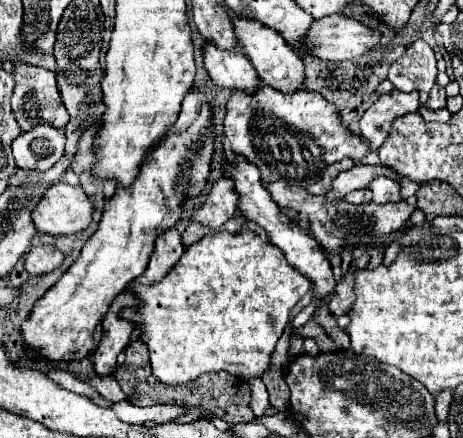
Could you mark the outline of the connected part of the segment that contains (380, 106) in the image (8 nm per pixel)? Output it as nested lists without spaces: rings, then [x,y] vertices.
[[[393,88],[389,94],[379,96],[379,100],[363,114],[361,118],[361,136],[369,140],[373,150],[377,150],[385,138],[389,138],[393,122],[407,114],[413,112],[421,106],[419,102],[419,92],[401,92]]]

